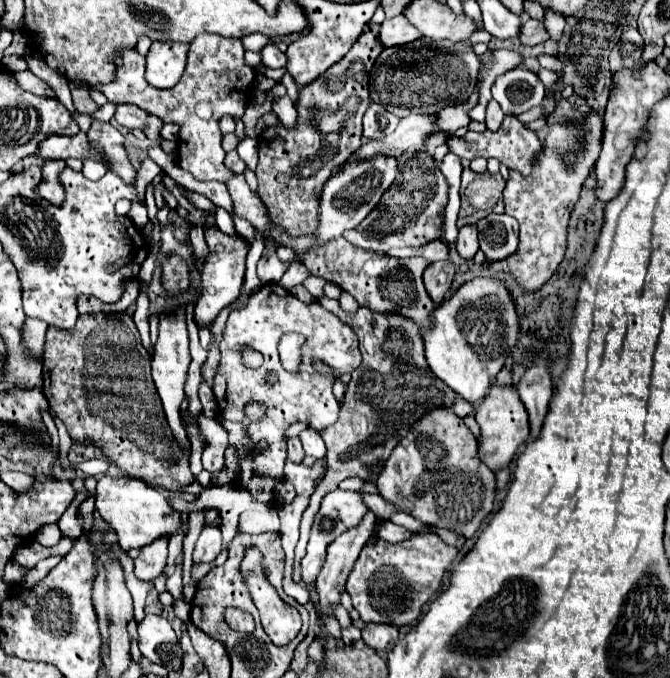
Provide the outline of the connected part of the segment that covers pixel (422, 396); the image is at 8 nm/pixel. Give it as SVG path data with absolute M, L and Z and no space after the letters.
M320 297L318 303L326 311L340 315L340 319L354 329L354 333L360 339L362 365L352 373L346 391L346 403L340 409L338 421L332 427L328 427L324 433L320 433L326 447L330 449L330 473L326 473L326 477L318 483L316 491L310 497L310 505L302 515L300 541L294 551L292 578L296 583L301 579L301 561L306 555L310 525L314 523L314 515L318 513L322 497L338 489L338 485L348 477L360 477L366 481L376 479L384 461L390 457L398 441L406 437L414 421L420 419L428 409L452 407L454 399L458 397L444 381L440 381L430 371L424 357L424 343L420 329L410 319L402 319L402 315L384 317L366 307L360 307L354 315L350 315L340 309L340 303L336 299L328 299L328 297Z

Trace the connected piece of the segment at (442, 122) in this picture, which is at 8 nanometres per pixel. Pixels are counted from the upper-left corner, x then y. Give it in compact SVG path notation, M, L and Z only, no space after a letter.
M477 84L474 93L472 93L466 103L456 105L456 107L448 106L440 110L437 119L439 127L447 133L454 133L459 128L468 126L471 122L468 113L476 105L478 96L479 85Z

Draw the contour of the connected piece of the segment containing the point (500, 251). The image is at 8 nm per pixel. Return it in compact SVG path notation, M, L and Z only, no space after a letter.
M490 213L476 223L480 251L488 261L502 261L518 249L518 223L510 215Z

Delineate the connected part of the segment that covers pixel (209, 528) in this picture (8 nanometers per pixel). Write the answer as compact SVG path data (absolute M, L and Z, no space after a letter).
M204 525L196 549L194 549L194 561L196 563L212 563L222 551L222 539L220 529L216 525Z

